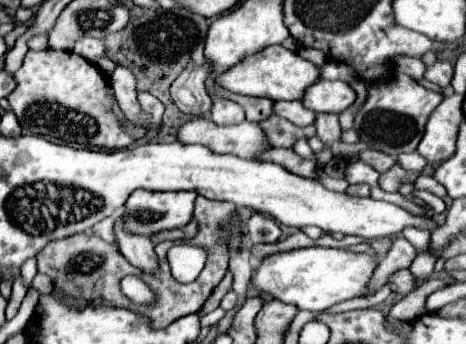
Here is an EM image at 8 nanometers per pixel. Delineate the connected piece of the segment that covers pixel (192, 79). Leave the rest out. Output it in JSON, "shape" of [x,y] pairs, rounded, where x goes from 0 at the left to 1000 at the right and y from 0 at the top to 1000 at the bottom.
{"shape":[[[446,177],[433,195],[416,195],[412,183],[403,183],[403,195],[369,241],[365,270],[369,270],[373,305],[391,328],[425,340],[451,323],[455,288],[438,253],[438,235],[451,212],[455,212],[455,189]]]}

